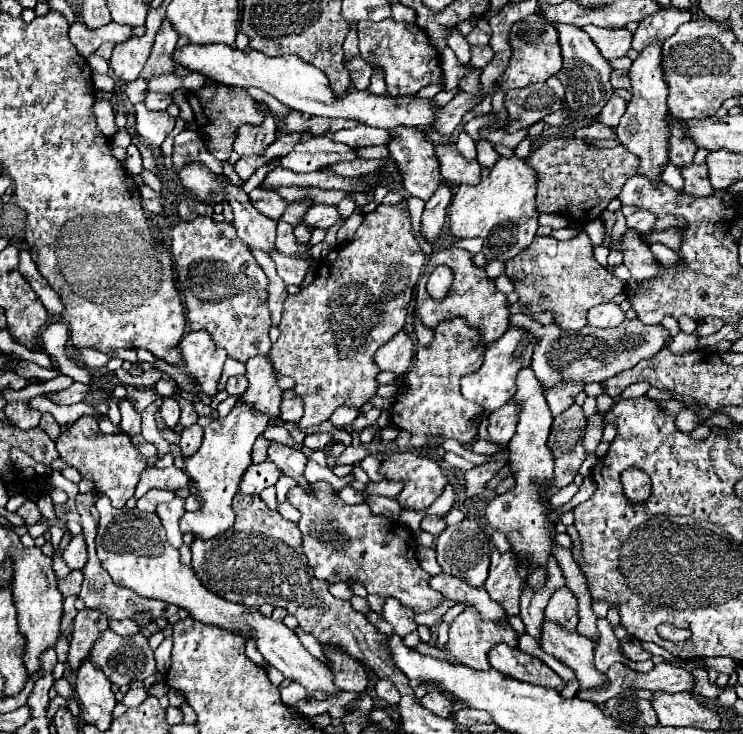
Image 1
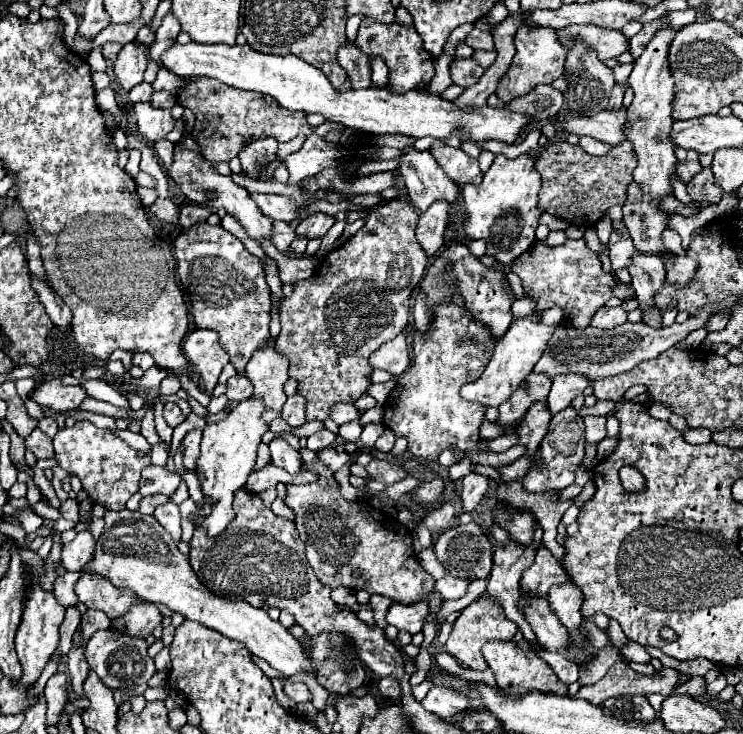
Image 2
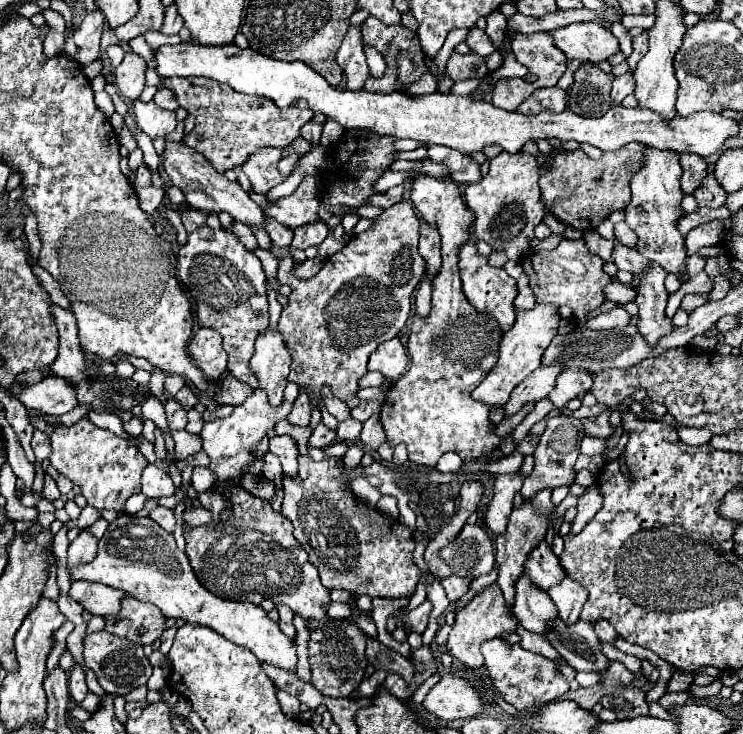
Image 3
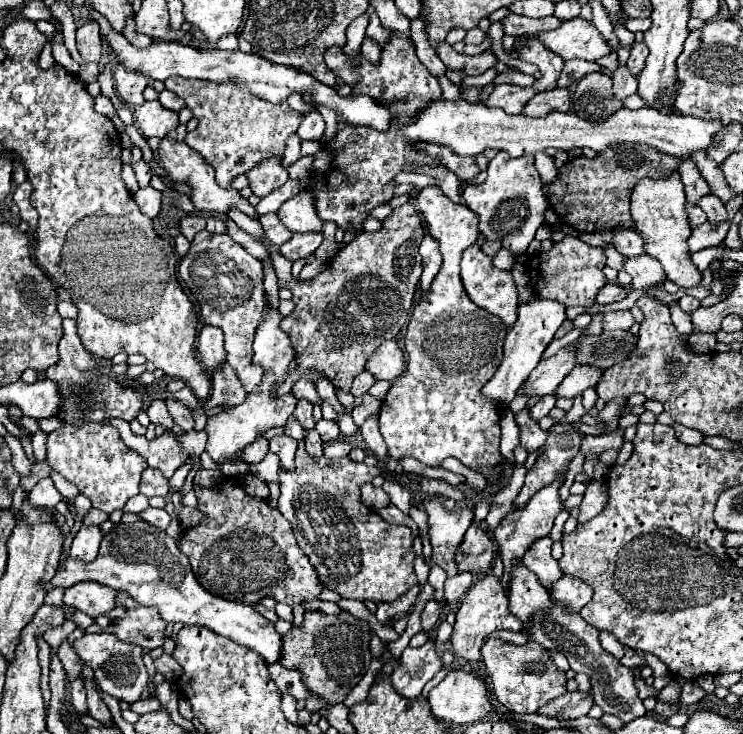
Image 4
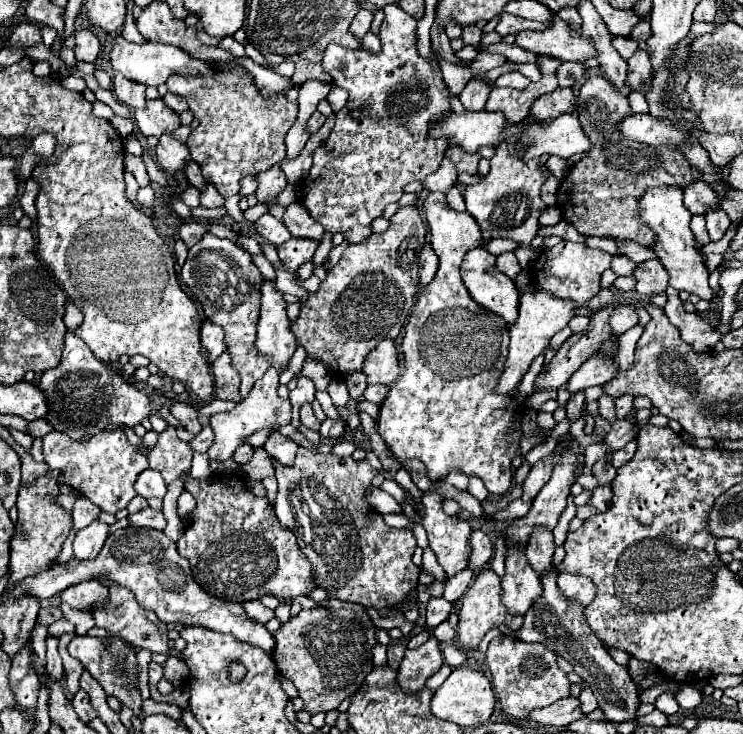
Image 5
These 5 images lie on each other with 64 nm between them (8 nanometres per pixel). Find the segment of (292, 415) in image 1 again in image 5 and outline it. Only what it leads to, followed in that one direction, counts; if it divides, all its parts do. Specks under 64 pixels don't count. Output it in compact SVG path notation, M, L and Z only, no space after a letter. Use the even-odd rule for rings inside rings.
M304 404L304 406L302 406L302 410L300 410L300 420L302 420L302 424L306 424L310 430L316 430L316 432L320 430L320 420L314 416L310 404Z

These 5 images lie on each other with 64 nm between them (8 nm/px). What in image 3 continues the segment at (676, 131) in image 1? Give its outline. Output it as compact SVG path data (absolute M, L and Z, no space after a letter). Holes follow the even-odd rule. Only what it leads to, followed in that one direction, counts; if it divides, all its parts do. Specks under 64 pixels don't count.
M682 154L680 156L682 166L682 190L684 194L694 194L698 190L698 182L706 176L706 162L704 158L698 158L698 154Z

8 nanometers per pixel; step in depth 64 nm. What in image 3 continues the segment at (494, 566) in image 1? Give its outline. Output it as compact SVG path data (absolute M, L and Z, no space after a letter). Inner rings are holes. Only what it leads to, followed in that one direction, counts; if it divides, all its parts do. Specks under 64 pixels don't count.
M540 490L536 496L532 496L530 500L526 500L520 508L514 508L506 526L506 532L496 536L496 564L500 568L500 576L496 580L496 584L500 586L506 602L512 606L514 604L514 584L520 578L520 574L524 572L524 560L528 558L528 554L532 552L534 546L538 546L538 542L544 540L546 532L548 532L548 524L550 524L550 514L556 510L556 504L552 504L552 490ZM520 623L517 626L516 632L521 637L520 645L524 649L542 654L552 661L562 659L558 651L544 637L524 629Z

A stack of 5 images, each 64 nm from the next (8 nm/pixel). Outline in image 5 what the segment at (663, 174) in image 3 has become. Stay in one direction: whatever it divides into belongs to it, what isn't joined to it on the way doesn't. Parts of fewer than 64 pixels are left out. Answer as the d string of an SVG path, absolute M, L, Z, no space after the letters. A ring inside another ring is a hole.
M672 186L672 188L650 188L638 200L640 216L642 216L642 222L648 222L648 226L658 234L658 240L652 246L652 250L660 256L660 262L668 270L670 286L676 290L684 290L688 294L696 294L698 298L712 302L714 292L708 286L708 268L702 260L700 250L696 248L696 240L694 240L694 234L690 230L692 214L684 208L682 198L684 198L684 192L676 186Z

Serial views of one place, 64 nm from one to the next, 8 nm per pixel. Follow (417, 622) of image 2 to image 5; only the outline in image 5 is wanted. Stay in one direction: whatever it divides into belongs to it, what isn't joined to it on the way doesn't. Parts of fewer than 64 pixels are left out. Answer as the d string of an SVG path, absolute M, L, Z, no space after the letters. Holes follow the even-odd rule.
M430 598L428 606L426 606L426 626L434 628L440 622L448 620L448 614L452 612L454 602L448 602L444 598Z

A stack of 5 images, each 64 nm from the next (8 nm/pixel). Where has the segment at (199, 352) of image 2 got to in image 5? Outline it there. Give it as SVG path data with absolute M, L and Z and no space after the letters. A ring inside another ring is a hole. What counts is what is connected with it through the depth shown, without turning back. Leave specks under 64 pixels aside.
M204 320L202 322L202 344L210 352L210 362L214 362L226 350L224 330L218 324Z

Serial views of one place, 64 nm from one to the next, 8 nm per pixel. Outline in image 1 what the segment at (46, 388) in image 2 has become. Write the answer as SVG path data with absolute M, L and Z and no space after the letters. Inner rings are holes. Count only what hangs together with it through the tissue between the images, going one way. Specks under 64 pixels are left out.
M74 382L70 388L66 388L66 390L58 390L58 392L48 392L48 394L44 394L48 400L52 400L54 404L78 404L78 402L82 402L84 400L84 396L88 396L90 394L90 386L86 386L86 384L80 384L80 382Z

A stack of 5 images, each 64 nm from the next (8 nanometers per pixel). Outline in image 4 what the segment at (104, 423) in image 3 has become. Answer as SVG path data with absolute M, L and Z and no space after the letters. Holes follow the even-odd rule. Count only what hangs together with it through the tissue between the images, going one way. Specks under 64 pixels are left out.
M120 418L110 420L110 426L114 426L120 432L122 440L126 442L126 446L130 446L138 454L142 454L146 458L148 466L150 468L158 468L164 474L164 478L168 478L168 480L190 458L180 448L180 444L178 444L178 440L176 440L176 436L174 436L172 430L166 430L162 436L158 436L158 438L154 438L150 442L144 436L136 436L130 430L130 424L124 422L124 420L120 420Z

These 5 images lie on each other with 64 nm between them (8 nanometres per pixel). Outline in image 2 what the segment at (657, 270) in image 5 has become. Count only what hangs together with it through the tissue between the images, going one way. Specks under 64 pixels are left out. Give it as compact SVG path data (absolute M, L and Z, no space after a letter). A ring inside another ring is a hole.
M622 238L616 244L612 244L610 246L610 262L612 262L612 268L618 270L618 268L630 266L630 254L634 254L634 246L632 246L630 238Z

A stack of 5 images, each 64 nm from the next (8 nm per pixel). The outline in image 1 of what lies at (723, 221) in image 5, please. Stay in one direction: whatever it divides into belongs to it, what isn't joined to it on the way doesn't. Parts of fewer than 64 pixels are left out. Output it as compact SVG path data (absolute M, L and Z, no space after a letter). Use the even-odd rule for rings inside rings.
M686 166L682 168L682 176L686 180L686 186L684 190L688 194L694 194L694 196L710 196L714 194L714 188L710 186L710 180L708 180L708 170L706 166Z

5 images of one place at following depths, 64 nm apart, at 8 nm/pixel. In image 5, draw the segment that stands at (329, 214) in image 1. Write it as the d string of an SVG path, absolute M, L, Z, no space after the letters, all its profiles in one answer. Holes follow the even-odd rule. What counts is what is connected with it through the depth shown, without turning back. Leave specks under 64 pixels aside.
M290 238L282 246L278 246L278 258L282 260L284 268L294 274L304 262L312 260L316 248L318 248L318 242L314 242L314 240Z

